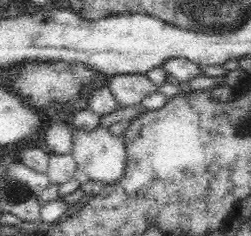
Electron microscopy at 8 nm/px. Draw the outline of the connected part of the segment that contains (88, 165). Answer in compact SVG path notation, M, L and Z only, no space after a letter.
M68 122L72 137L71 154L77 169L84 171L92 181L114 183L122 177L126 165L126 146L122 135L113 135L100 124L94 129L75 127Z

